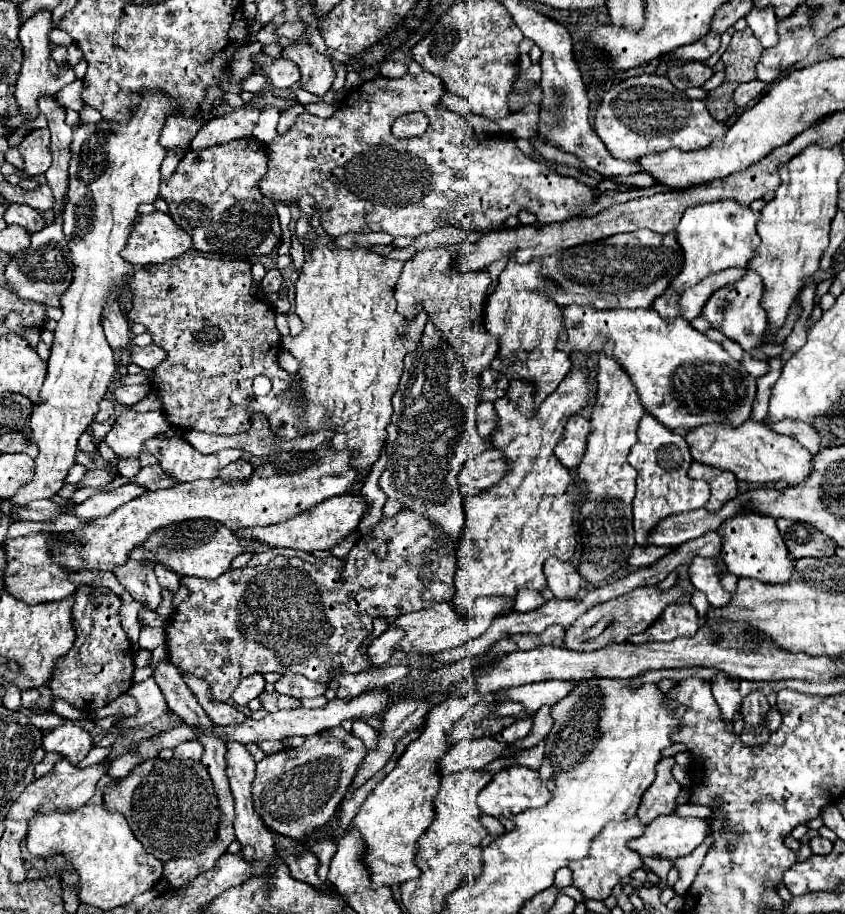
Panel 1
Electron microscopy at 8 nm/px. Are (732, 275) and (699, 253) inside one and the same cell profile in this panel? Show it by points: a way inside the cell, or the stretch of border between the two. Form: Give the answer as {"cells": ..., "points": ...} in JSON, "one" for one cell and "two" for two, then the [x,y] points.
{"cells":"two","points":[[684,319],[684,310],[680,307],[680,299],[689,288],[696,286],[699,282],[710,277],[711,274],[716,274],[729,268],[746,268]]}

